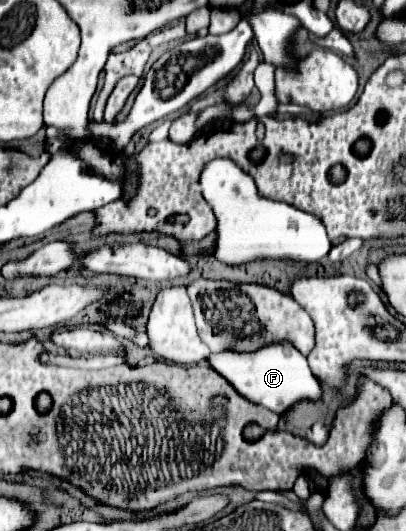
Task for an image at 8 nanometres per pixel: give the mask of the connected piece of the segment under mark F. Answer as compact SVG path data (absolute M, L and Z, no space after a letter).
M288 342L266 346L256 354L232 354L230 350L224 354L212 354L208 358L212 368L222 374L244 398L250 402L276 412L278 416L286 414L294 404L302 400L322 400L322 386L316 376L310 372L308 360Z

